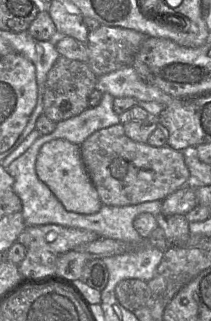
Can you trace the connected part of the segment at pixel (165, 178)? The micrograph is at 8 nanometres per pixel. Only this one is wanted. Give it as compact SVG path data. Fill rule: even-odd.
M121 123L91 134L80 145L80 155L103 205L128 206L162 201L192 182L182 151L168 145L155 147L135 142L125 134Z

